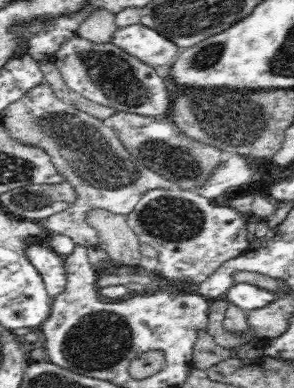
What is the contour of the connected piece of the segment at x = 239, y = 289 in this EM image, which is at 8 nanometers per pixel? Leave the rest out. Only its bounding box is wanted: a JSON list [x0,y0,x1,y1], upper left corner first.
[221,283,278,311]

